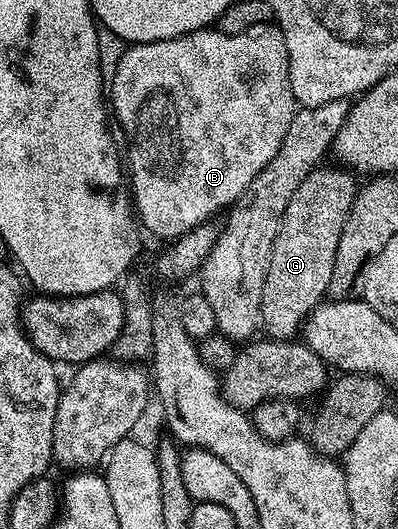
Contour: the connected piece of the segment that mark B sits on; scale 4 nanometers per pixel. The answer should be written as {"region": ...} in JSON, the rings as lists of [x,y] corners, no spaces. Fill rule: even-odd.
{"region":[[[274,23],[253,26],[253,30],[245,30],[245,34],[225,34],[211,28],[202,28],[199,32],[190,32],[177,38],[169,38],[161,42],[148,44],[132,44],[124,47],[121,62],[117,62],[117,70],[109,82],[109,108],[119,119],[123,127],[125,144],[125,164],[129,169],[129,192],[133,197],[133,208],[137,220],[144,229],[148,228],[155,236],[160,236],[163,242],[170,242],[179,236],[184,236],[198,224],[208,223],[219,211],[230,209],[235,201],[245,194],[249,182],[269,166],[269,162],[281,150],[285,134],[293,122],[297,105],[293,98],[293,86],[289,86],[289,54],[285,50],[285,38]]]}

